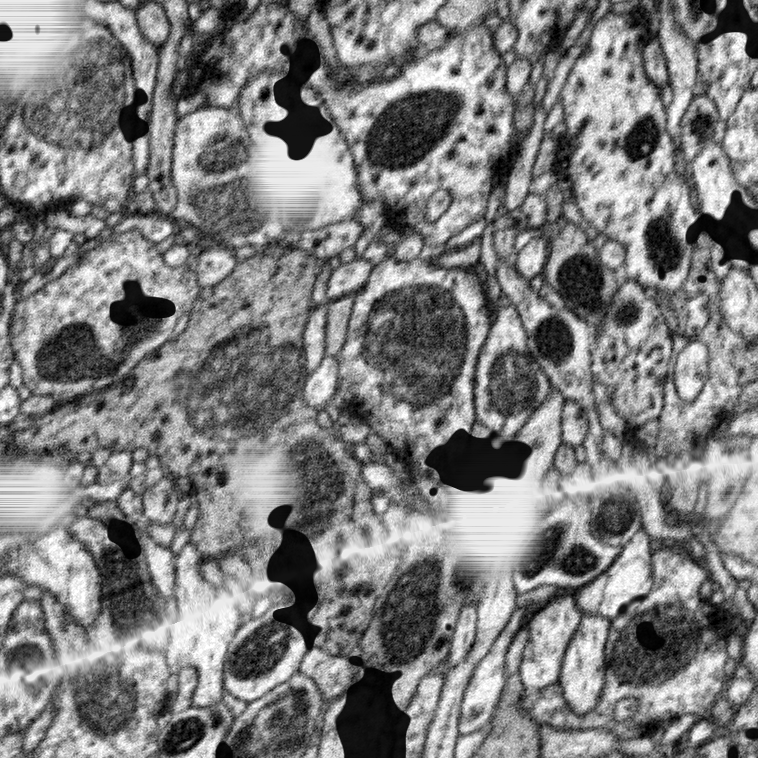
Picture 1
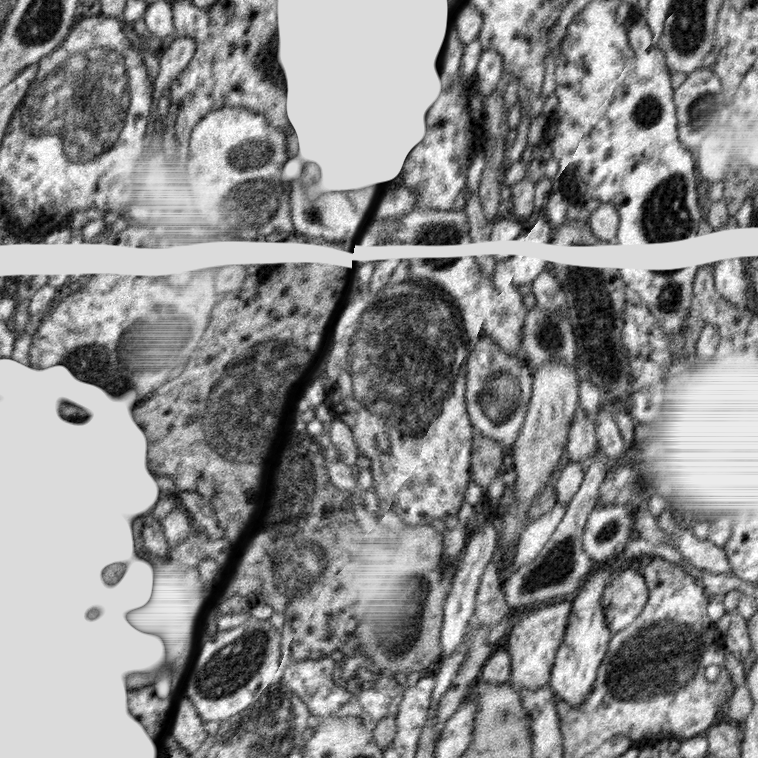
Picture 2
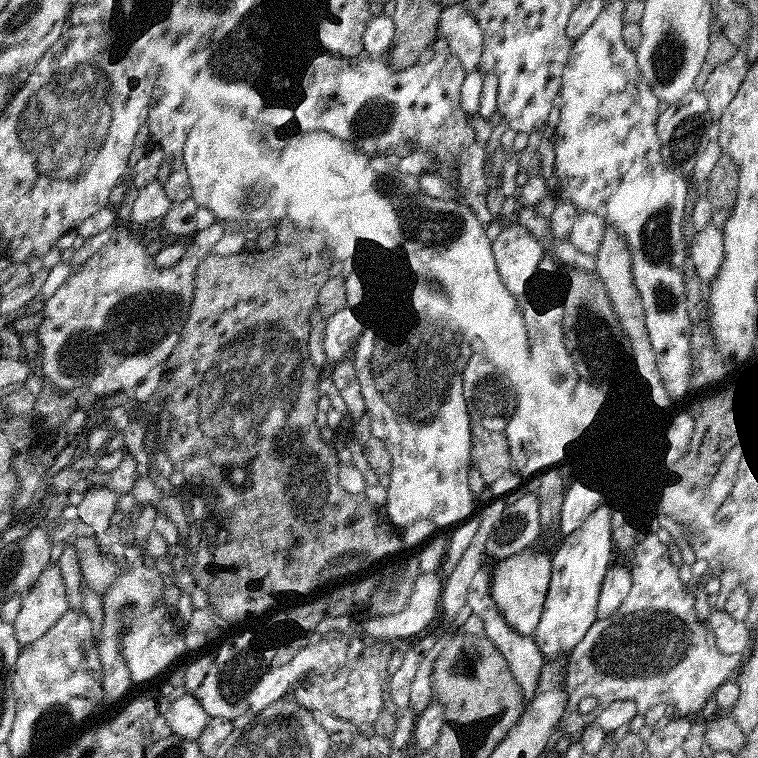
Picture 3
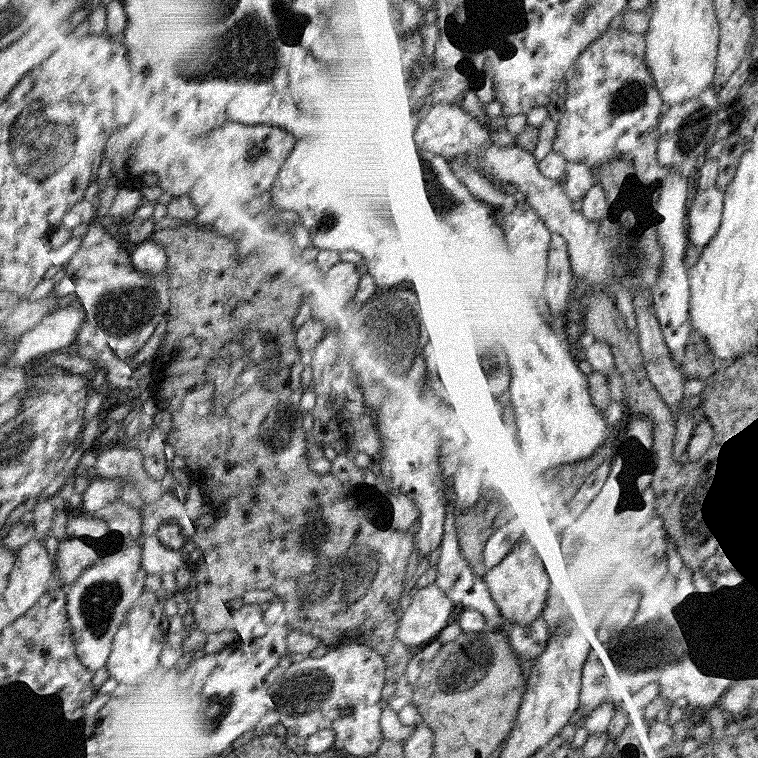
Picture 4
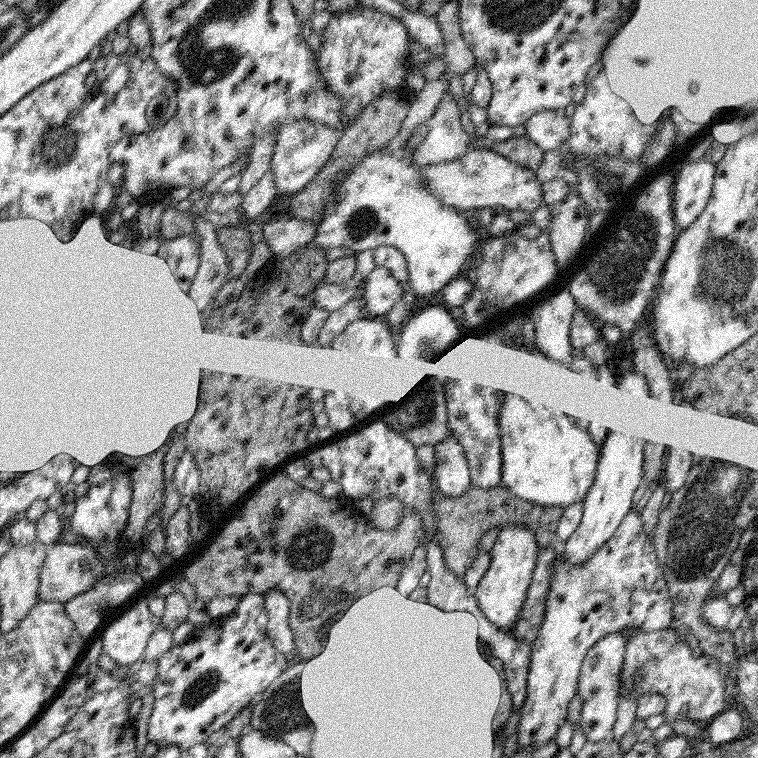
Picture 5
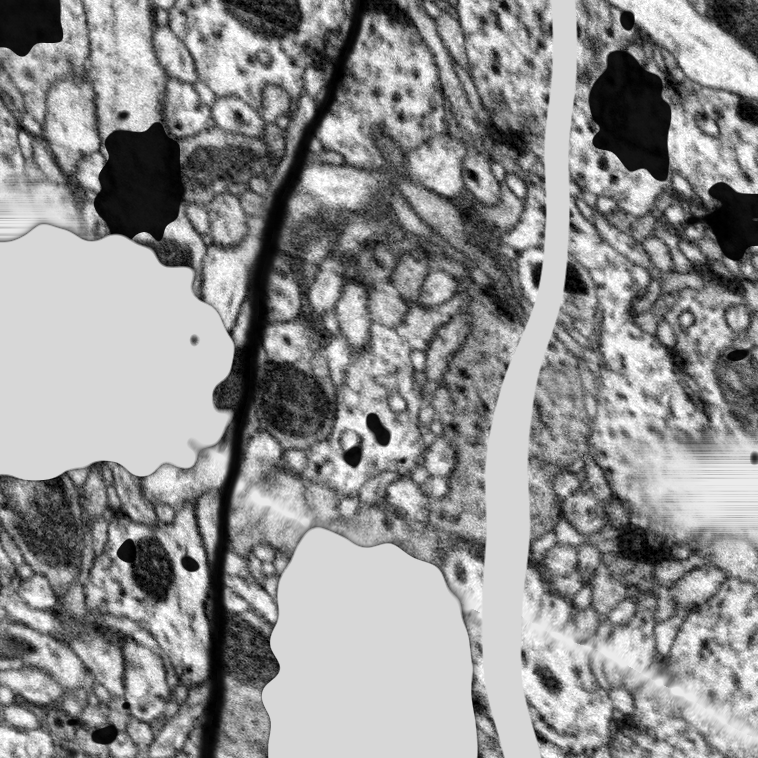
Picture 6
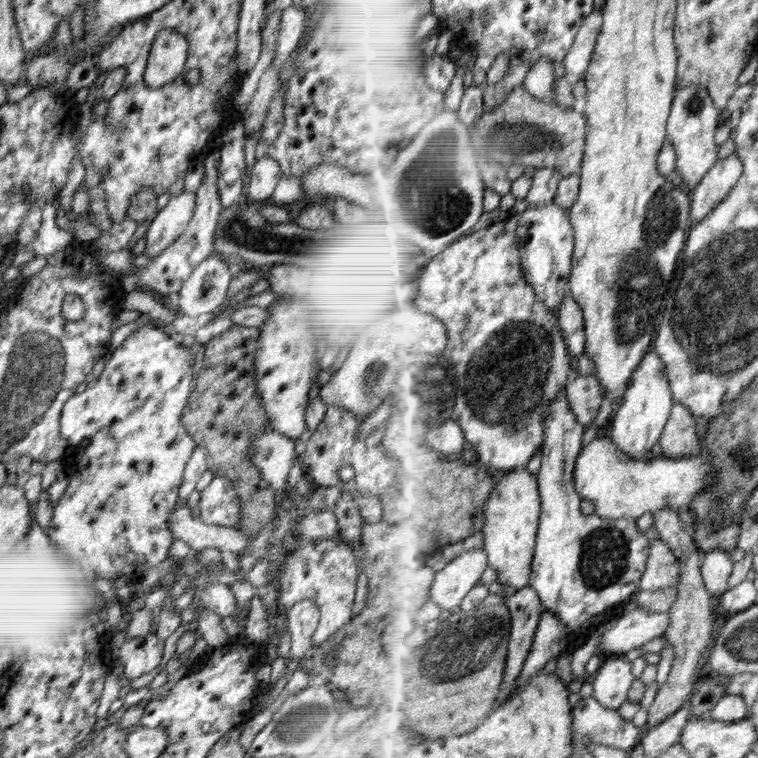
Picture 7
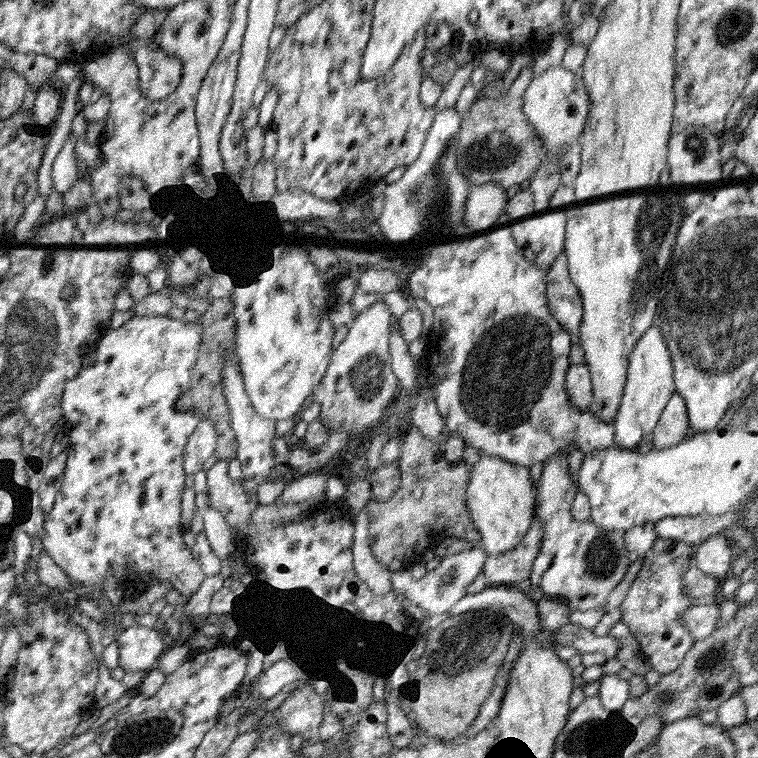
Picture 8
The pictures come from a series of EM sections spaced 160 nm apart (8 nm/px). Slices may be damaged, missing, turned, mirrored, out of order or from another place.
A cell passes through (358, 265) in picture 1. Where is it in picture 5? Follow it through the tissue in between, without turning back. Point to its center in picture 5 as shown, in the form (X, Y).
(381, 291)

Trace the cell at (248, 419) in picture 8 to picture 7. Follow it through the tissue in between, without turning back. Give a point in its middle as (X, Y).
(273, 454)

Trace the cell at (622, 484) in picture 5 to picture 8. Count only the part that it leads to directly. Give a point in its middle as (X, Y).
(650, 386)

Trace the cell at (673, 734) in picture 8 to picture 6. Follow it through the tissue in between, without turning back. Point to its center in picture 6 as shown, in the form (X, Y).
(10, 745)

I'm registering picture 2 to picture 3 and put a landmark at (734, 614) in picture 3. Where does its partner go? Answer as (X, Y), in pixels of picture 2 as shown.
(746, 634)

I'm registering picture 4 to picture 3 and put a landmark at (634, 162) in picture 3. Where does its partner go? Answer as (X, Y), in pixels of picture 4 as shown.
(645, 147)

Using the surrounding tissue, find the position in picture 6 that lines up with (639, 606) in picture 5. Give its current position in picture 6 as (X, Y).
(107, 596)

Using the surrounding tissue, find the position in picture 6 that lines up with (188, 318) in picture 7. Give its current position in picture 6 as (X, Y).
(584, 312)

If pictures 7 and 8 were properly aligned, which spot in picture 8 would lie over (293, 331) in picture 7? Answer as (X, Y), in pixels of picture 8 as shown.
(292, 309)

